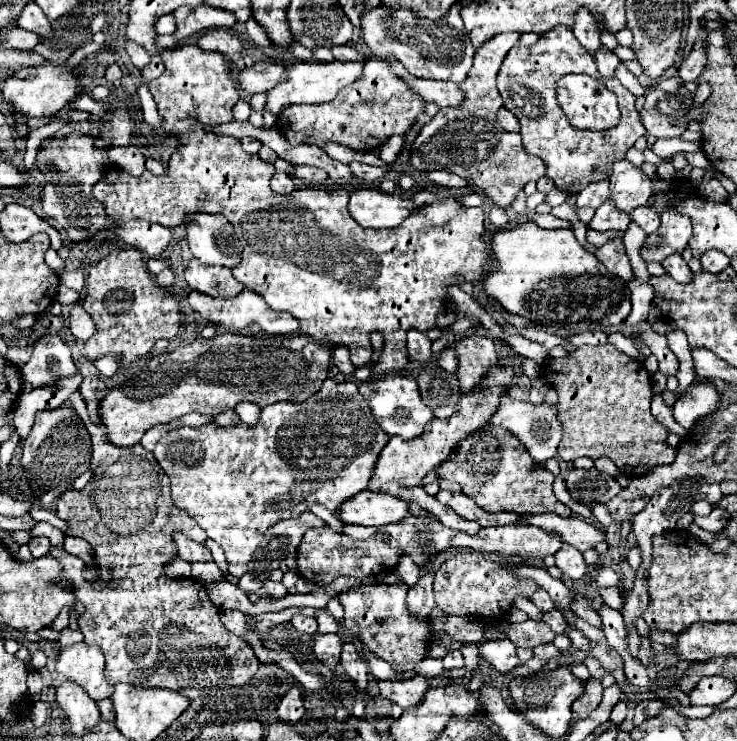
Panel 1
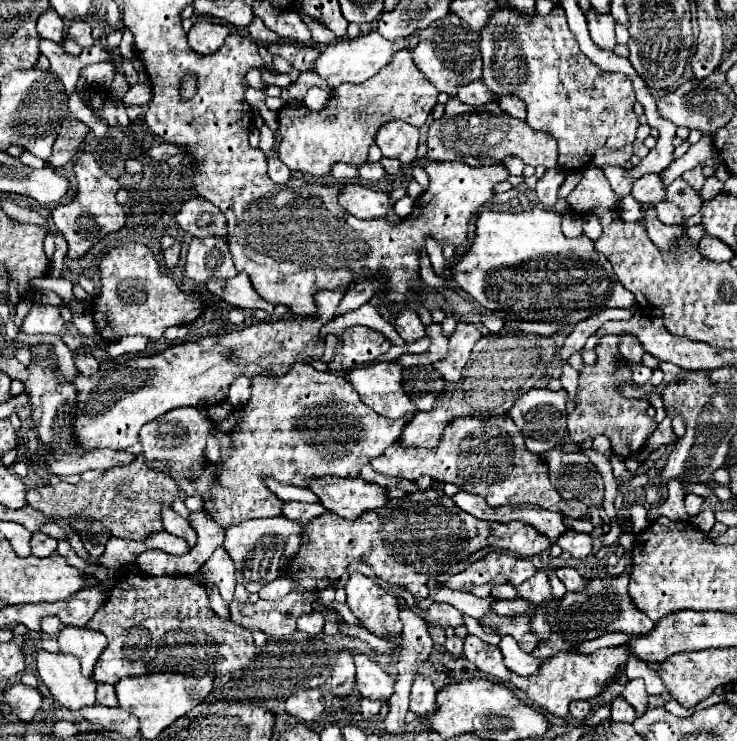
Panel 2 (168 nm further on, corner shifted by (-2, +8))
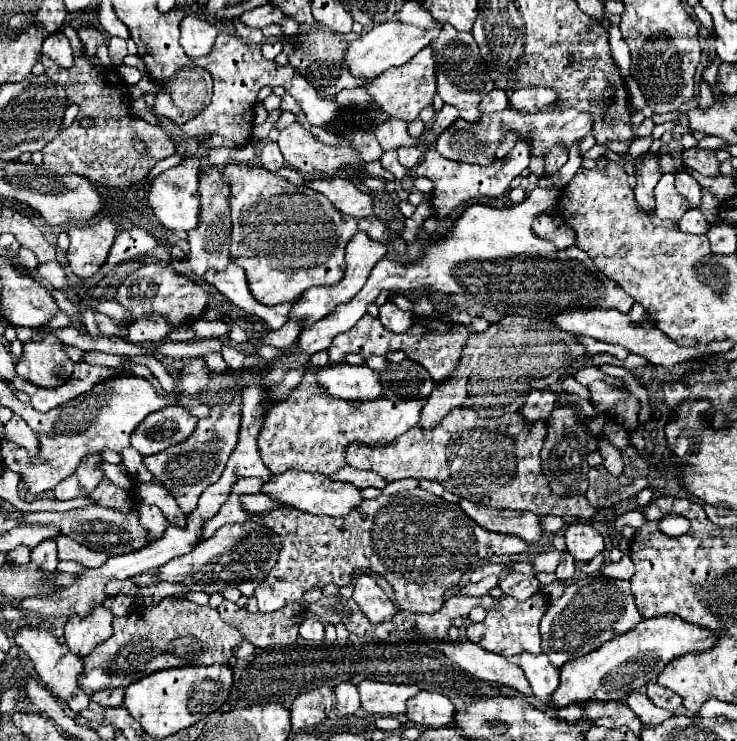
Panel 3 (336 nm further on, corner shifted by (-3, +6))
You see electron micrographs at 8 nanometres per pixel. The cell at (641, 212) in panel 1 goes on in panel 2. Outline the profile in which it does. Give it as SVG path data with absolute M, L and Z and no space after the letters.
M663 201L659 205L655 205L657 209L657 217L665 223L665 225L681 225L685 227L685 215L681 215L681 209L669 201Z

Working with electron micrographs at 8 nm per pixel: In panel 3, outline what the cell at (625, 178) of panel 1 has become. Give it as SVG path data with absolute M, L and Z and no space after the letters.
M672 173L662 175L662 179L654 187L654 199L656 199L656 215L660 219L676 221L688 209L686 201L682 201L682 197L674 189L674 175Z

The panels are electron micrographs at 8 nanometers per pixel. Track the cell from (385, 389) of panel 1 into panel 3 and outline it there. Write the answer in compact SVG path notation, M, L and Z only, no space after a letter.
M338 363L338 365L330 365L318 371L318 383L322 385L322 389L326 389L326 393L338 397L338 399L346 399L346 401L376 401L376 399L384 399L384 385L378 379L378 373L366 365L356 367L356 365L348 365L348 363Z

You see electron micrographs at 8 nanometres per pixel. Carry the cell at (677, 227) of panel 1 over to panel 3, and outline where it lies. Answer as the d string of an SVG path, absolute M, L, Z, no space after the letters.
M684 171L676 173L676 191L686 199L688 205L700 207L700 203L702 203L702 189L700 189L700 185L698 185L698 181L694 177L690 177Z

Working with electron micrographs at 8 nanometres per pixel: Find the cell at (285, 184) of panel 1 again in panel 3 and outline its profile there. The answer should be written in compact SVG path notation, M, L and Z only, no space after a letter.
M268 143L268 145L262 149L260 159L262 159L262 165L264 165L268 171L272 171L272 173L276 173L278 169L284 167L284 157L282 157L282 153L280 153L280 149L278 149L276 143Z

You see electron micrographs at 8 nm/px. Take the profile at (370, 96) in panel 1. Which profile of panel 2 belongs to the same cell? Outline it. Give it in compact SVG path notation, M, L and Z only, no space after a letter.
M397 51L397 55L393 55L393 61L383 67L373 79L367 79L361 85L339 85L327 105L317 111L317 113L309 113L301 103L289 103L279 111L279 133L281 133L281 143L279 143L279 159L285 161L289 165L291 171L301 171L301 173L309 173L315 177L323 177L331 173L331 167L335 163L351 163L351 165L363 165L367 163L367 153L371 143L375 141L375 133L381 125L385 125L387 121L395 121L401 119L413 127L421 127L427 123L431 109L437 103L437 95L439 91L425 79L425 75L421 75L421 71L417 69L417 65L413 63L411 51Z

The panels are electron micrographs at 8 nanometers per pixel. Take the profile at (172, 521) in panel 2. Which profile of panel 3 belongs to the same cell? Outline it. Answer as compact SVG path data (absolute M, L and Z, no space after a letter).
M138 483L136 497L138 497L140 503L158 505L170 525L186 527L186 517L182 517L174 497L170 497L170 493L160 483Z

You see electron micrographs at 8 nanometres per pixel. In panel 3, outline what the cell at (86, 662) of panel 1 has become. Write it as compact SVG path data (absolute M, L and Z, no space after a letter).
M106 607L94 609L90 617L70 617L64 625L68 649L78 657L90 655L96 645L104 643L112 635L112 617L112 611Z

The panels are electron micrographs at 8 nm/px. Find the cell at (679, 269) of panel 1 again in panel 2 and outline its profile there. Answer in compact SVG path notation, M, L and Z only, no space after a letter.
M653 205L647 207L643 221L645 221L645 227L649 231L649 237L653 239L653 243L659 249L669 249L671 247L671 241L673 239L679 239L683 235L683 227L667 227L667 225L663 225L657 219L657 213L653 211Z

